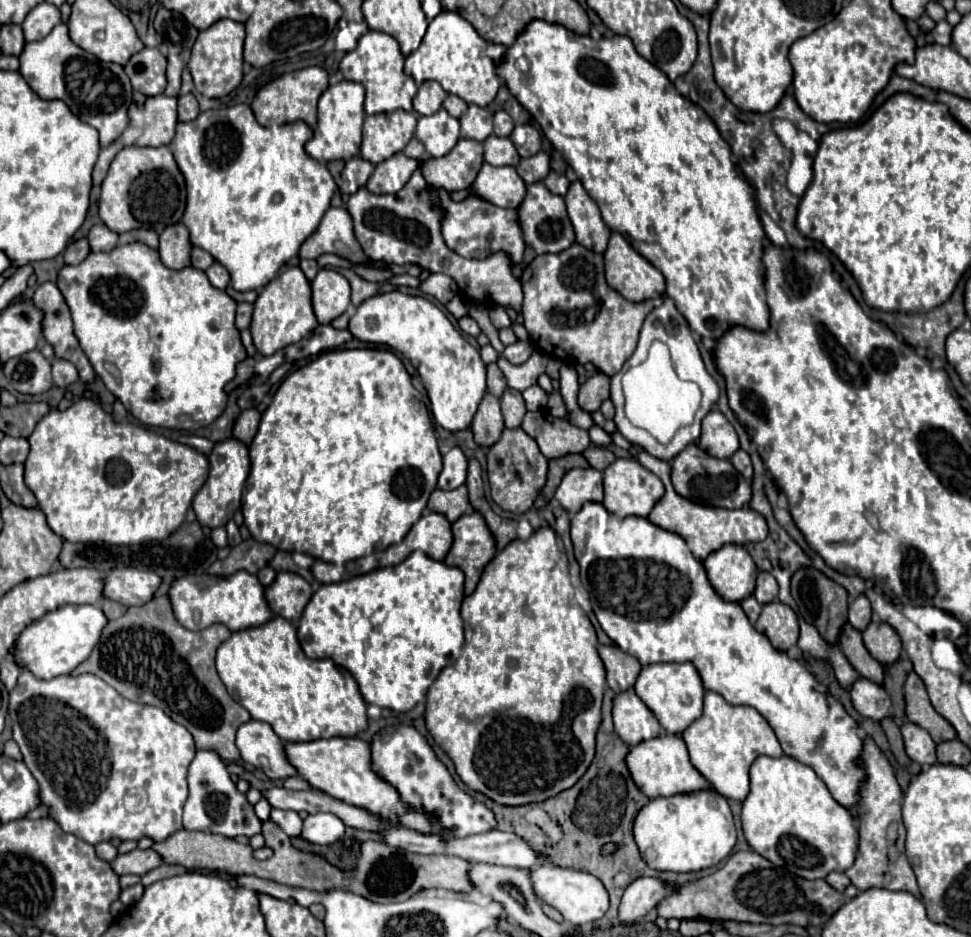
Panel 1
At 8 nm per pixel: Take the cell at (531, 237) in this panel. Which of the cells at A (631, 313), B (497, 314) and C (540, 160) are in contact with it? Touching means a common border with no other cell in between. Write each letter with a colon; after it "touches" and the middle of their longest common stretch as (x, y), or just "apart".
A: touches (557, 252)
B: apart
C: touches (534, 182)

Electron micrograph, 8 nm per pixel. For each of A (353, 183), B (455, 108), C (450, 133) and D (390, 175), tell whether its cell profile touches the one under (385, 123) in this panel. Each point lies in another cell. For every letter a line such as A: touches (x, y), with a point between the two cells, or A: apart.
A: touches (368, 160)
B: apart
C: touches (416, 125)
D: touches (389, 158)

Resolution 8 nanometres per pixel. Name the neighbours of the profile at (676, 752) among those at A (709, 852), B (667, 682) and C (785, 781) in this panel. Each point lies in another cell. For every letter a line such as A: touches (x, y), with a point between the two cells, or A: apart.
A: touches (680, 793)
B: touches (672, 734)
C: apart

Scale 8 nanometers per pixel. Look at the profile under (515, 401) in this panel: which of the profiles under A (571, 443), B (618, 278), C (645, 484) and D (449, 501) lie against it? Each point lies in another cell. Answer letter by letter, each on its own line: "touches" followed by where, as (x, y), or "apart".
A: touches (522, 419)
B: apart
C: apart
D: apart

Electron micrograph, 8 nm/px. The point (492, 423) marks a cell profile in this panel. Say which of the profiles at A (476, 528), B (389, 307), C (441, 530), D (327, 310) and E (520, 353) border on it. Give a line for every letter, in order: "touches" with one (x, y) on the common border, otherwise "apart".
A: apart
B: touches (477, 409)
C: apart
D: apart
E: apart

